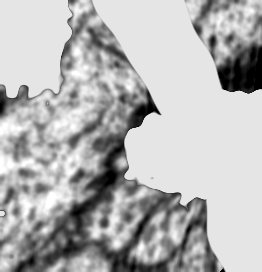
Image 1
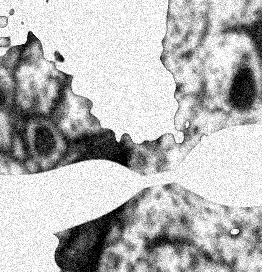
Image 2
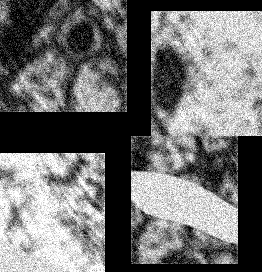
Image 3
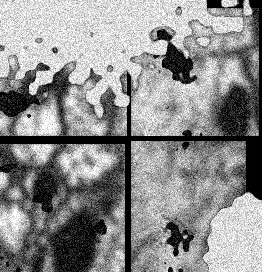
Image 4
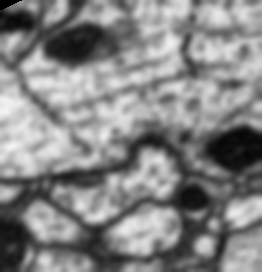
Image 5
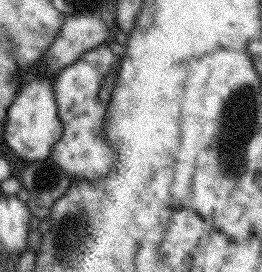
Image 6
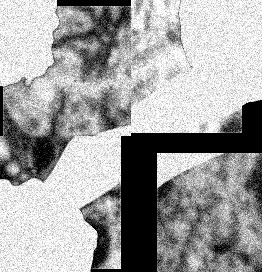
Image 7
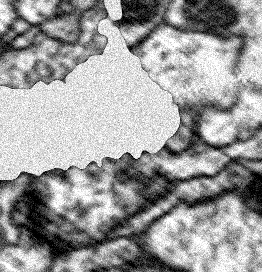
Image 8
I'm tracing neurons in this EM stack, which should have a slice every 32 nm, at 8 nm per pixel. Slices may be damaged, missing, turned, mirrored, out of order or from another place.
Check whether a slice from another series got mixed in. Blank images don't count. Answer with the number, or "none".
8

